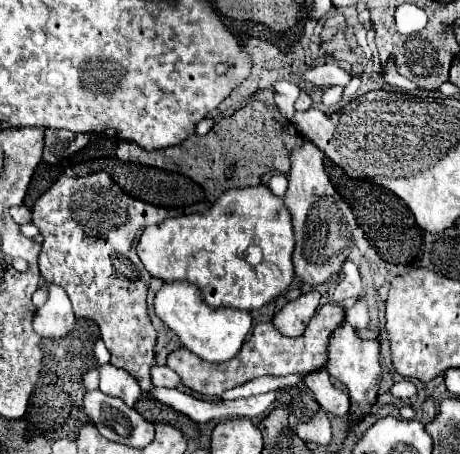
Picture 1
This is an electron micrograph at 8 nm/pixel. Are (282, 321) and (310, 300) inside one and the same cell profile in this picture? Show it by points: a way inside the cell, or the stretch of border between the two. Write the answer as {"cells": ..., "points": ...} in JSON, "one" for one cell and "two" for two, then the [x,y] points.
{"cells":"one","points":[[293,306]]}

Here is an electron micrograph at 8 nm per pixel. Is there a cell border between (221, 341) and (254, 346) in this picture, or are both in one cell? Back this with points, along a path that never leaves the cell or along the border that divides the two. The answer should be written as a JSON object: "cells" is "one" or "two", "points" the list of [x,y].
{"cells":"two","points":[[199,357],[204,362],[216,364],[230,361],[241,350],[243,343],[248,338],[250,332],[252,332],[252,328],[254,328],[254,323]]}

